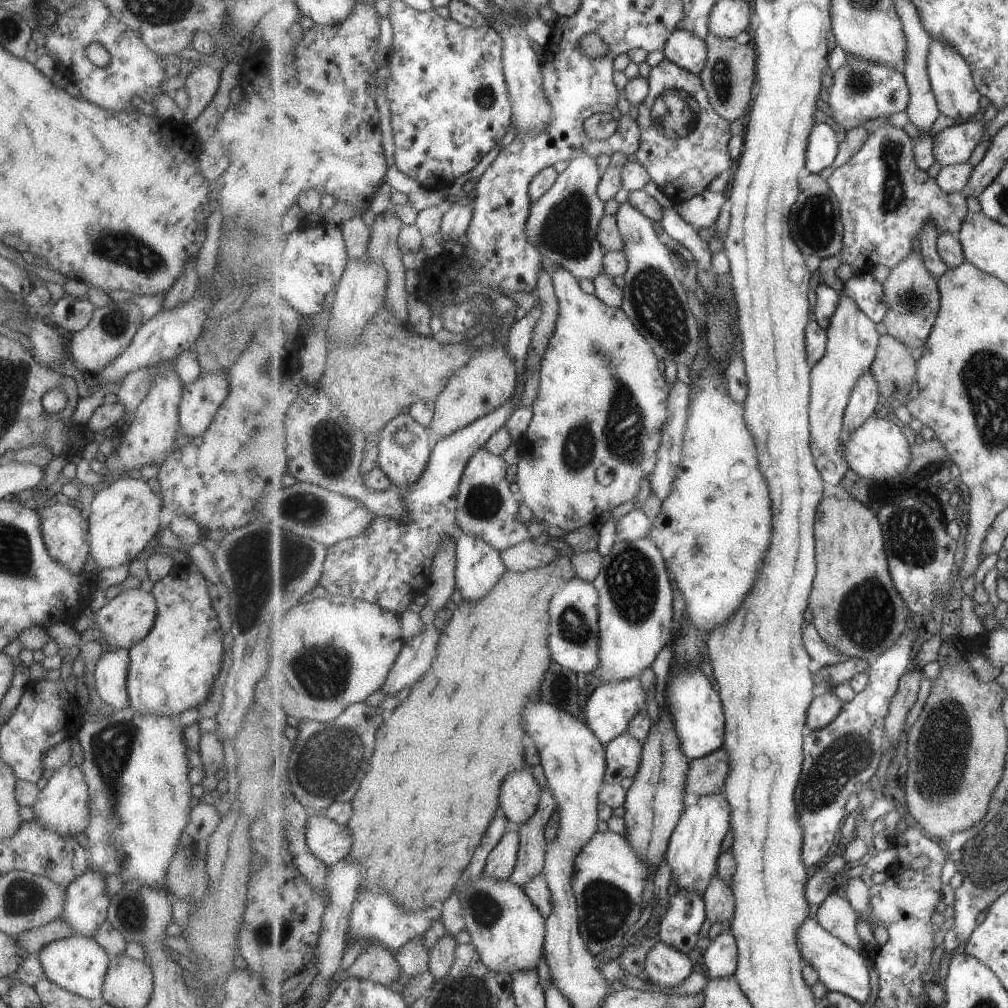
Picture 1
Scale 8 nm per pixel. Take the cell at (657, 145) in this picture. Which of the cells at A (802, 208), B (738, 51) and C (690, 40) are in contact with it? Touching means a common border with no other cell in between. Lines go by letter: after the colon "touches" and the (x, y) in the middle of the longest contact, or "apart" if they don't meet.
A: apart
B: touches (711, 101)
C: touches (682, 66)

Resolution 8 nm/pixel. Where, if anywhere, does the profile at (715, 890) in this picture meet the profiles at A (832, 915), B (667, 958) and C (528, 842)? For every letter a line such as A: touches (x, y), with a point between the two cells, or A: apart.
A: apart
B: apart
C: apart

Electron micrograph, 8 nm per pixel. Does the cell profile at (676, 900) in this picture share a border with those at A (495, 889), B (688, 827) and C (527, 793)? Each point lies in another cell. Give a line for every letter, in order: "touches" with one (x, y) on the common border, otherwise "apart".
A: apart
B: touches (692, 890)
C: apart

